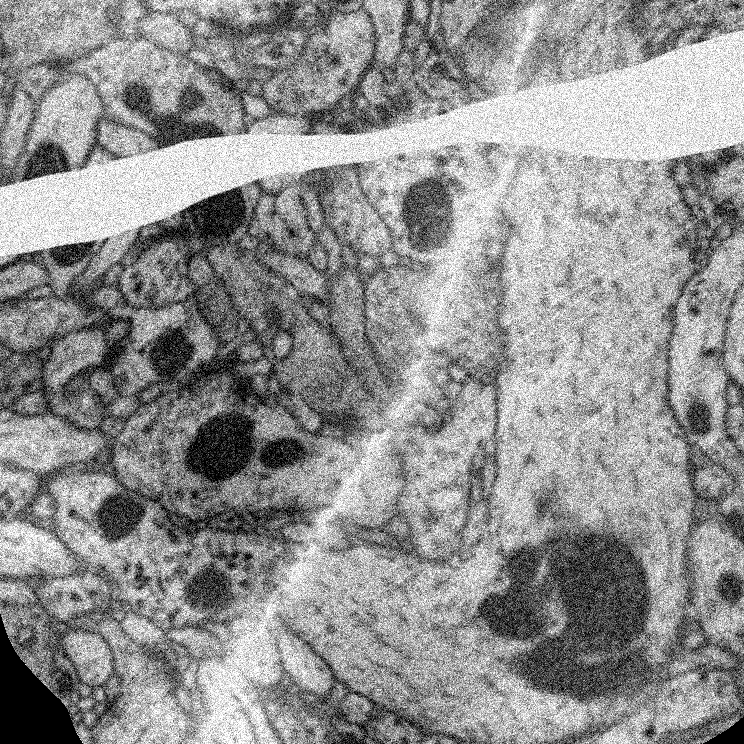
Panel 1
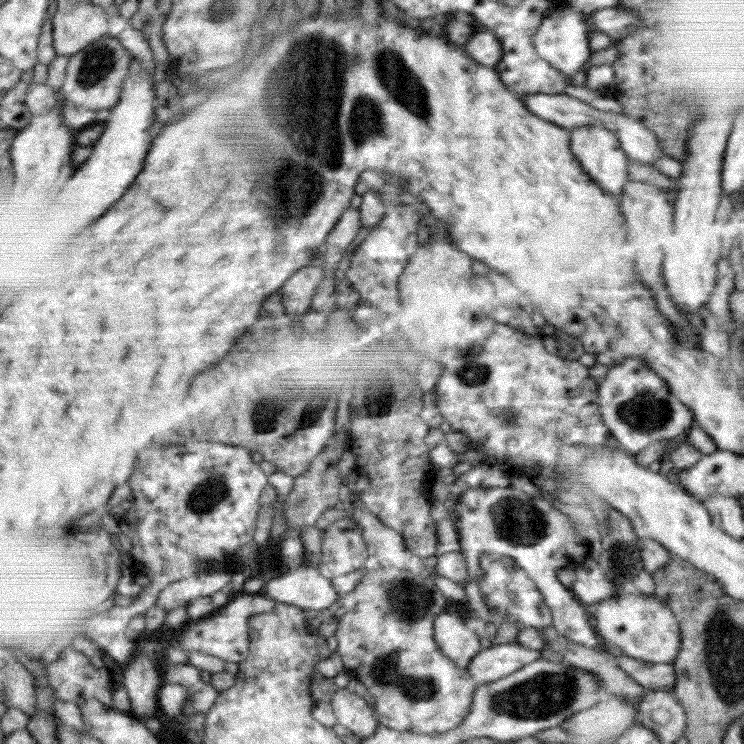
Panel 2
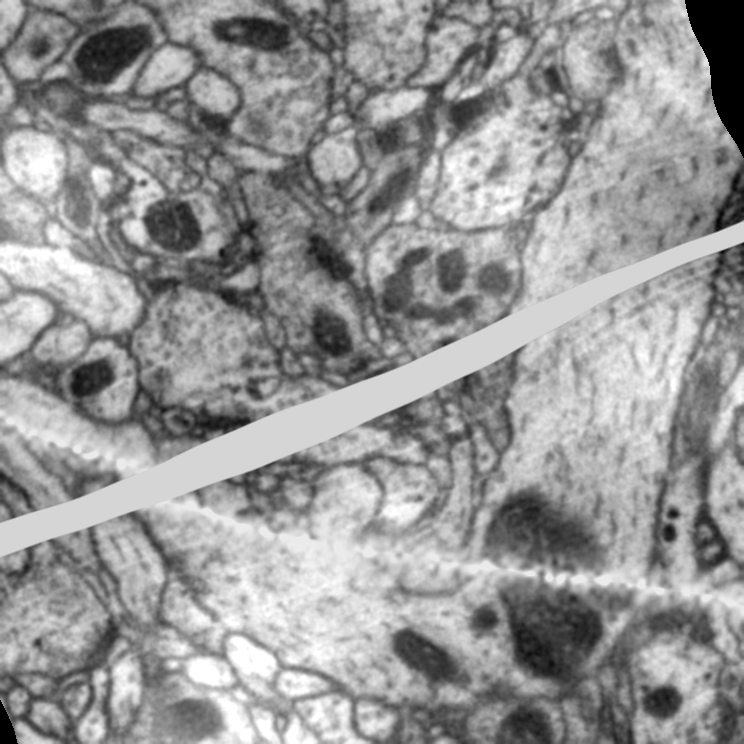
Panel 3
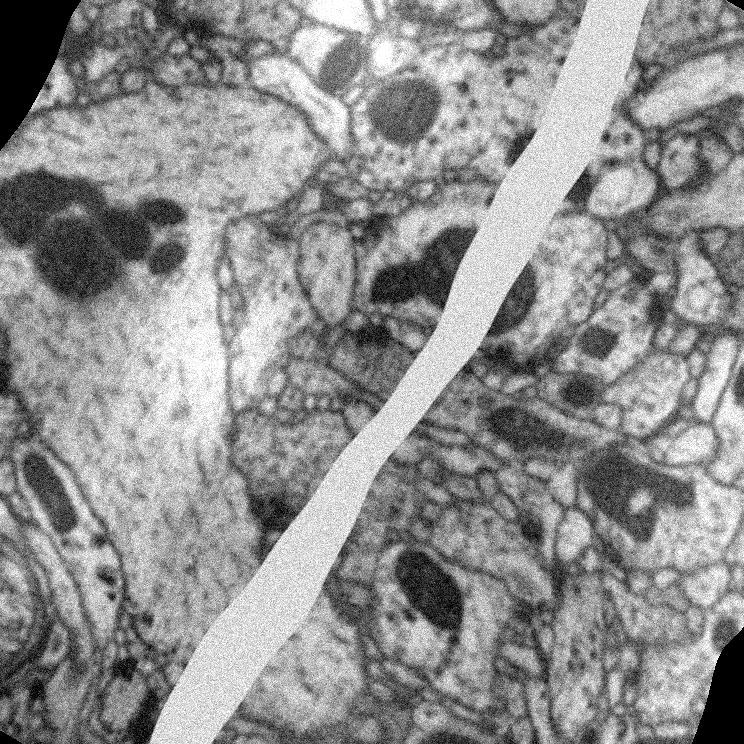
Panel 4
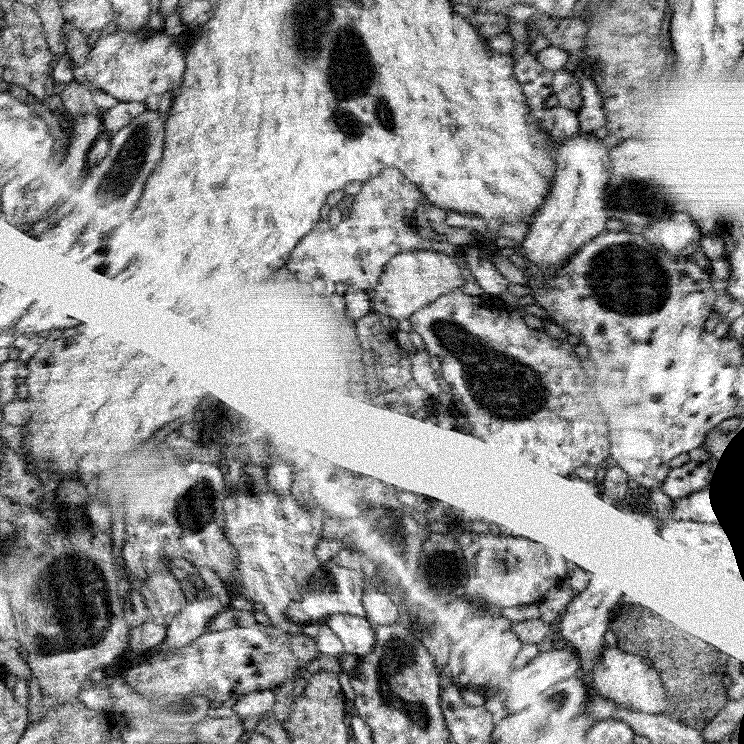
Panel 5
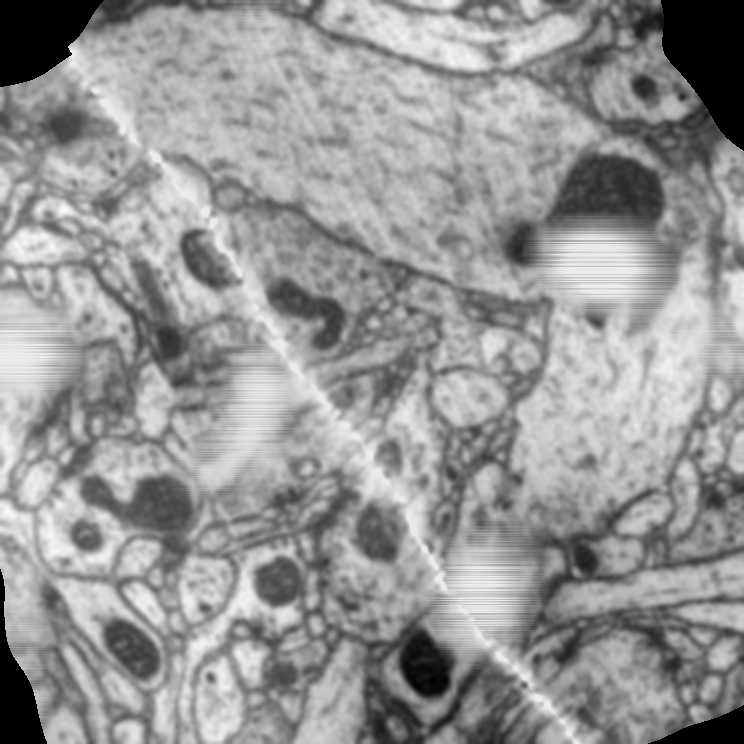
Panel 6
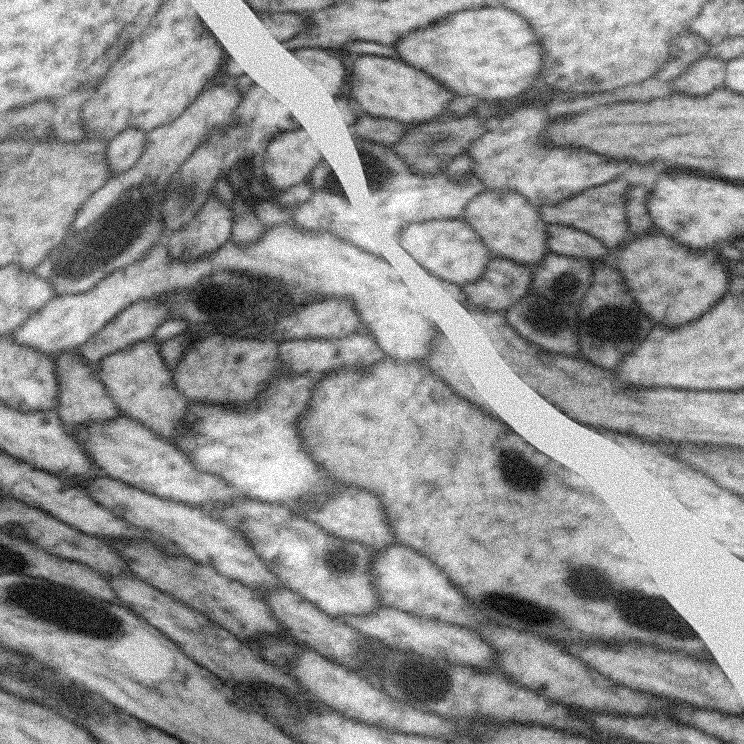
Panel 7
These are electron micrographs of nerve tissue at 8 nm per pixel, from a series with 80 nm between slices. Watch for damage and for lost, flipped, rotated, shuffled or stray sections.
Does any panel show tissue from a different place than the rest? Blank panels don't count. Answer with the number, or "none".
7

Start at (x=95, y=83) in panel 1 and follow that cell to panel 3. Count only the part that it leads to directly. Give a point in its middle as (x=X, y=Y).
(x=239, y=35)

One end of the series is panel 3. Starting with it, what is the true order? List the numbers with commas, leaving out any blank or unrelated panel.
3, 2, 6, 1, 4, 5

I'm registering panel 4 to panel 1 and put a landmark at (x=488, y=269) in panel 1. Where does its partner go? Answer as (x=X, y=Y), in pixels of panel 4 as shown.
(x=270, y=522)

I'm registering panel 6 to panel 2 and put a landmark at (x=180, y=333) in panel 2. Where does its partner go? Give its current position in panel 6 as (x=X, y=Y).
(x=335, y=186)

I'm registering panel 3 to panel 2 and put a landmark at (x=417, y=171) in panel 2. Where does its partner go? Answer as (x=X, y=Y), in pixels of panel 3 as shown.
(x=407, y=590)

